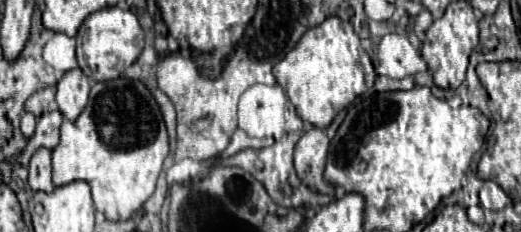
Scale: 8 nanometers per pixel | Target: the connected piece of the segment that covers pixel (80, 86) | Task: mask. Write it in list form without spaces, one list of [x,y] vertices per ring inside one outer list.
[[[79,68],[65,72],[57,82],[57,106],[67,120],[75,120],[81,114],[87,104],[87,96],[89,80]]]

